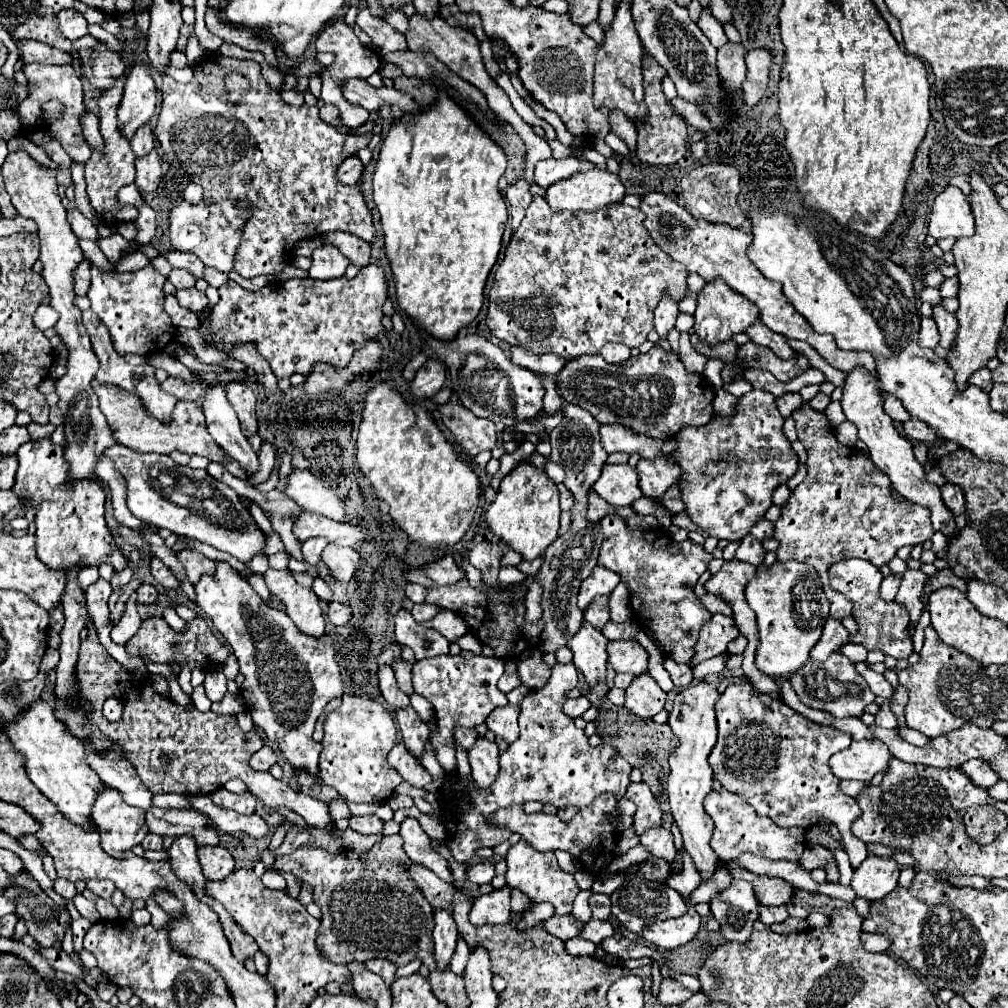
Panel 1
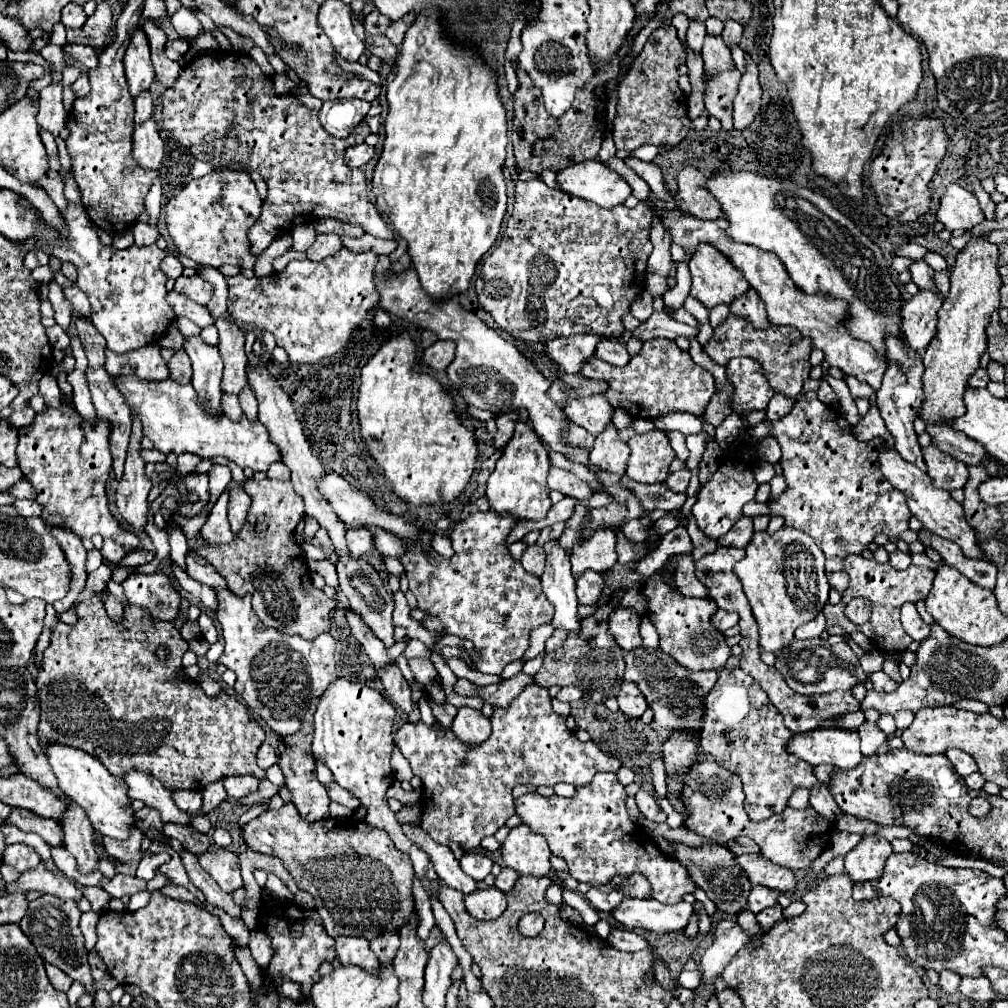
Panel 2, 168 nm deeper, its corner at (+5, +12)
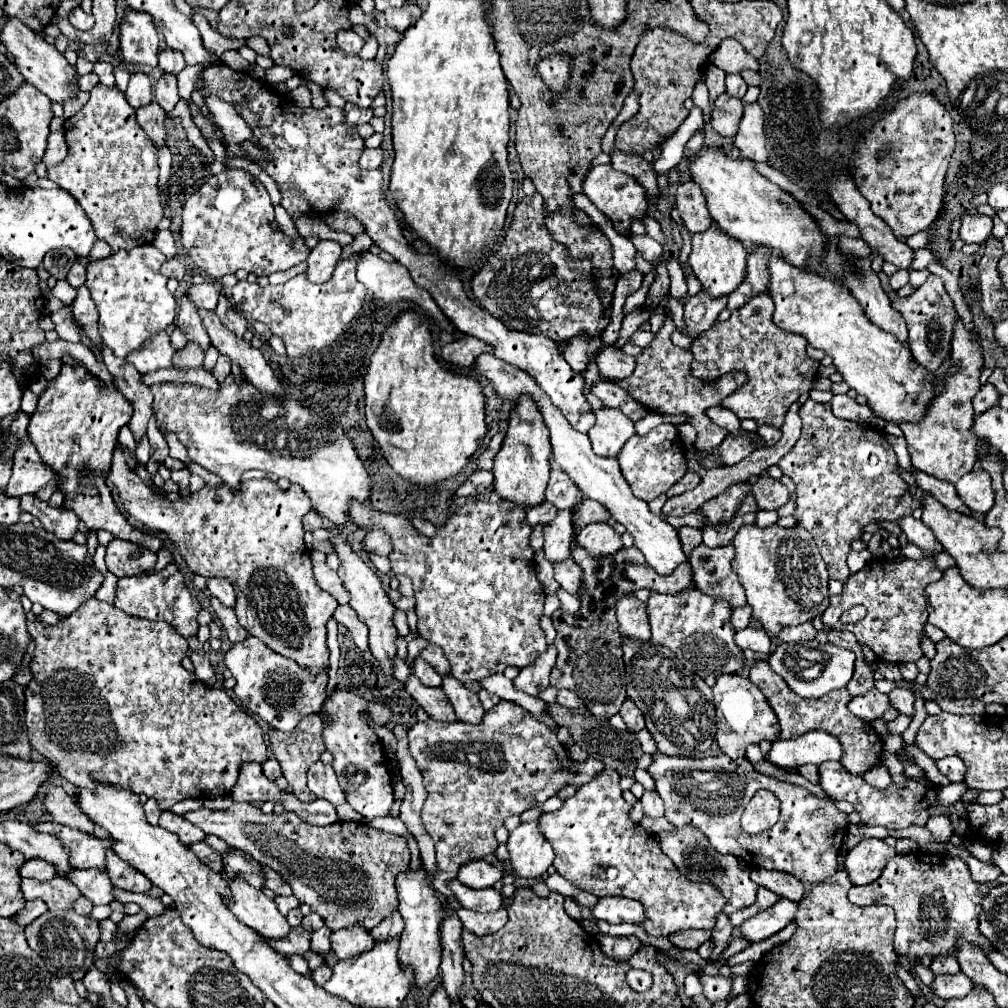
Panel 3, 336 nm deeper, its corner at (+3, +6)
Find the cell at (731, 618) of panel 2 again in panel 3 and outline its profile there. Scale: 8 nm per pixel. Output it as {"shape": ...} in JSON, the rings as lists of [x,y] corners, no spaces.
{"shape":[[[744,606],[744,608],[734,608],[734,612],[732,612],[732,616],[730,616],[732,628],[734,628],[736,632],[742,630],[742,628],[746,628],[748,622],[750,622],[750,614],[752,614],[752,610],[750,610],[748,606]]]}

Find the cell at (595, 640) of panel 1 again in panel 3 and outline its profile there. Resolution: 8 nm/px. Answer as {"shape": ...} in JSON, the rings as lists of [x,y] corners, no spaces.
{"shape":[[[558,510],[556,518],[548,526],[544,526],[544,554],[552,566],[572,558],[572,534],[570,510]]]}

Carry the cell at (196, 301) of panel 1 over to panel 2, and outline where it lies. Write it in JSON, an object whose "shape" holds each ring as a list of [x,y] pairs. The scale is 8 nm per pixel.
{"shape":[[[194,274],[190,278],[188,276],[180,276],[176,280],[174,290],[178,294],[182,294],[182,296],[194,300],[194,302],[198,302],[198,304],[208,304],[210,298],[212,298],[212,286],[206,280],[198,278],[198,274]]]}

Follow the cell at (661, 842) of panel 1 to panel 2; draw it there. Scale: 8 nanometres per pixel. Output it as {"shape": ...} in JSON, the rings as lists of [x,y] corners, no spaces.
{"shape":[[[640,790],[640,792],[636,794],[636,804],[638,804],[640,812],[642,812],[648,820],[652,820],[652,822],[666,822],[666,814],[660,810],[660,806],[656,804],[656,800],[654,800],[652,794]]]}

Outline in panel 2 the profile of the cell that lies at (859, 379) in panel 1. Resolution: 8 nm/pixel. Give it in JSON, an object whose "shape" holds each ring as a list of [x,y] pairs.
{"shape":[[[886,446],[880,450],[880,470],[882,470],[882,474],[886,476],[886,480],[888,480],[894,488],[898,488],[900,492],[904,492],[904,494],[908,496],[906,502],[908,502],[910,512],[922,522],[922,526],[924,526],[928,532],[938,534],[938,536],[942,536],[942,538],[946,538],[946,540],[956,542],[968,558],[988,560],[988,558],[982,558],[982,548],[978,546],[974,528],[972,528],[972,526],[966,522],[966,518],[964,518],[962,506],[960,506],[956,500],[952,500],[952,496],[950,496],[948,492],[934,488],[934,484],[932,484],[932,480],[930,480],[928,474],[920,472],[914,464],[902,460],[902,456],[900,456],[896,450],[890,450],[890,448],[886,448]]]}

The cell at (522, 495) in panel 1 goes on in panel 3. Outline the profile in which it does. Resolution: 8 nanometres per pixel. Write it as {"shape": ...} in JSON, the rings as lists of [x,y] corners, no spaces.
{"shape":[[[528,396],[516,404],[510,420],[504,444],[494,460],[494,492],[500,496],[500,500],[508,500],[514,504],[526,504],[526,506],[538,506],[546,502],[546,484],[550,476],[550,438],[548,428],[540,416],[540,410]]]}

